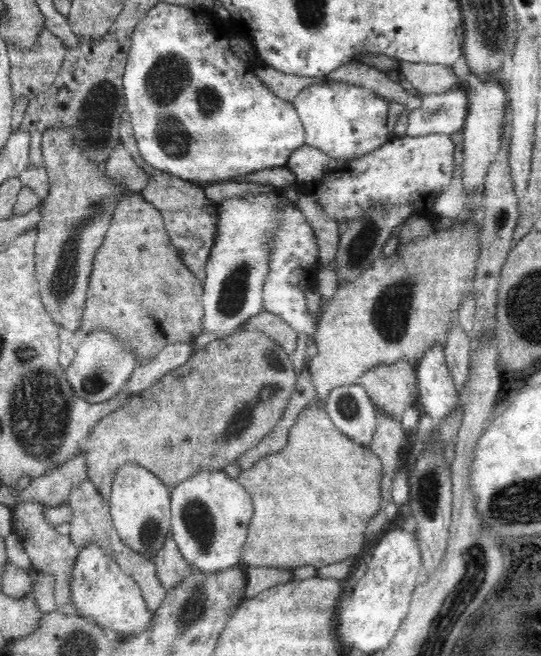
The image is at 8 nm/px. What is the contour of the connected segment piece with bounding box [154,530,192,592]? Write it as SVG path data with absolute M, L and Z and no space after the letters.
M171 530L168 531L167 536L162 550L154 558L158 579L164 585L166 592L172 590L179 582L182 582L186 575L192 572L192 567L180 553Z

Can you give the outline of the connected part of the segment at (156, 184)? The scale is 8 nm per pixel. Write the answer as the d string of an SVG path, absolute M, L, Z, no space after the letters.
M126 110L121 114L121 134L119 136L123 147L132 155L133 161L148 173L149 181L140 195L162 213L167 233L174 248L178 251L179 258L184 261L188 270L203 283L206 278L206 265L210 250L212 250L214 238L216 238L219 204L206 198L204 188L200 185L154 169L142 158L135 141L131 116Z

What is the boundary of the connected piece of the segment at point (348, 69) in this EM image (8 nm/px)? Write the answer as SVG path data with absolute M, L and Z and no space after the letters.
M359 61L343 64L329 74L329 80L343 81L347 84L372 90L388 102L398 102L398 104L408 106L409 111L422 105L422 99L407 93L402 83L395 83L387 77L386 73Z

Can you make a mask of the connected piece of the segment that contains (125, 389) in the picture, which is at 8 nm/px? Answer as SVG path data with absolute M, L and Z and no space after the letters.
M192 342L167 344L150 362L134 369L128 382L122 386L122 393L130 393L132 396L149 389L168 372L188 362L193 351Z

